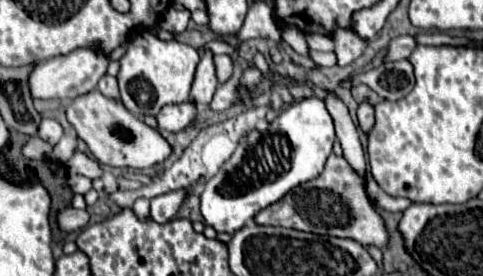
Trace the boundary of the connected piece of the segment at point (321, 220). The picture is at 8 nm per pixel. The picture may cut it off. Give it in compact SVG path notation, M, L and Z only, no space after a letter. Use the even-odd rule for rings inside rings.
M335 154L329 156L323 172L309 182L303 182L295 188L297 192L285 194L279 202L263 208L255 222L261 226L285 226L313 234L327 234L339 238L353 238L363 246L379 246L387 244L387 232L383 226L381 216L377 214L373 202L365 192L365 182L359 182L359 176L347 166L345 158L337 158ZM297 200L297 208L295 208Z

